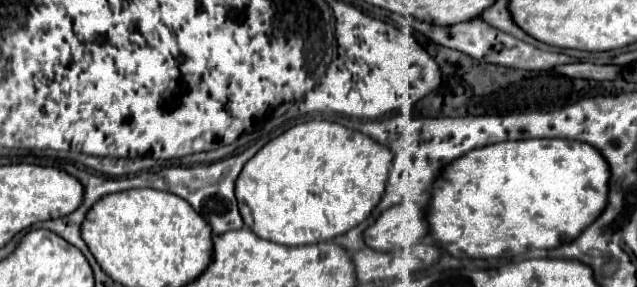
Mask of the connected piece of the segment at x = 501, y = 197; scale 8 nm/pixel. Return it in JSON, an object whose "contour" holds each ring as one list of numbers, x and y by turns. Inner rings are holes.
{"contour":[[526,139,526,141,494,143,494,145,482,147,482,149,474,149,468,155,460,157,458,161,452,161,450,165,446,165,444,173,440,175,440,179,432,187,430,201,428,201,428,207,426,207,430,235,442,245,442,249,446,253,450,253,452,257,458,257,458,259,462,259,462,255,468,255,468,257,474,257,474,259,486,259,486,257,502,257,502,255,520,255,520,251,526,253,530,249,542,249,542,251,556,249,556,245,574,241,588,225,592,225,592,221,596,221,596,217,600,217,600,213,608,205,608,183,610,183,608,163,604,161,604,157,600,157,600,153,596,153,596,149,592,149,592,145,584,145,582,141]]}

